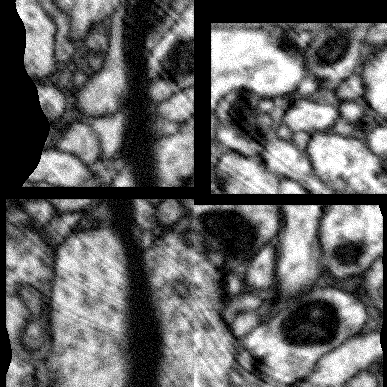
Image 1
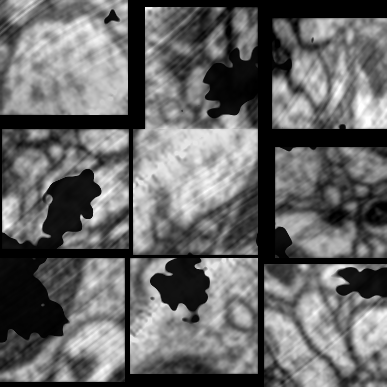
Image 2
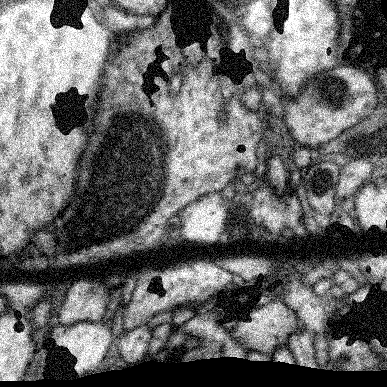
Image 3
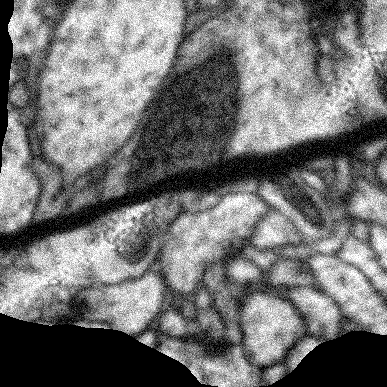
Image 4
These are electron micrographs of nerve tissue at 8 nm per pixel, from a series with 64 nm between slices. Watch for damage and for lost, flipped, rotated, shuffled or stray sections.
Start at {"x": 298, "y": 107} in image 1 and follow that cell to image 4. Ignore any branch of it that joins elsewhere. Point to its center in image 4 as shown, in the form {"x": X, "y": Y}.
{"x": 370, "y": 205}

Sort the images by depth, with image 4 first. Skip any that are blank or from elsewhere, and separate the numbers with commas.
4, 1, 2, 3

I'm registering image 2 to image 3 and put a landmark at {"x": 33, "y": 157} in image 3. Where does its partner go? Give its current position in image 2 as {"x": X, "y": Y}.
{"x": 224, "y": 154}

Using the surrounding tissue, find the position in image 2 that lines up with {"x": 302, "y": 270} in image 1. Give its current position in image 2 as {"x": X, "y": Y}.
{"x": 253, "y": 41}

